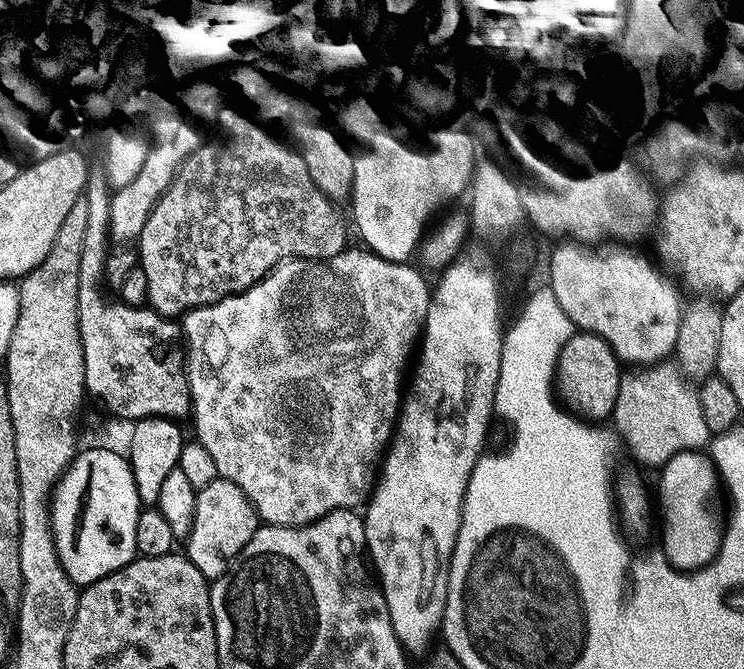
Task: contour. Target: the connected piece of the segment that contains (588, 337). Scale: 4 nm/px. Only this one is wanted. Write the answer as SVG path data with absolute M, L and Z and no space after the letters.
M577 331L566 346L562 346L562 354L556 363L554 388L569 412L589 422L600 422L611 417L615 399L618 398L621 375L620 359L605 340L589 332Z

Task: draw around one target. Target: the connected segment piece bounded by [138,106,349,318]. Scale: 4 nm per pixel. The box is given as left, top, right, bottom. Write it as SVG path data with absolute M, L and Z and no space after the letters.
M231 106L225 107L218 117L216 140L204 142L199 148L189 154L176 171L176 176L169 188L157 200L152 213L146 218L146 224L138 237L138 266L146 274L146 290L148 291L147 307L152 308L158 315L165 318L180 318L192 308L201 308L207 304L218 302L227 296L236 296L245 292L250 286L258 283L286 260L329 260L345 251L348 240L348 228L340 217L337 205L328 196L322 194L310 178L310 170L306 170L306 162L302 162L300 153L287 139L279 140L264 124L259 124L252 116L239 112Z

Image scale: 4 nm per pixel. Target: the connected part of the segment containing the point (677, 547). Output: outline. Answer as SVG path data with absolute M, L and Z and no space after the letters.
M703 451L674 454L658 472L658 500L662 514L662 545L667 562L685 574L700 571L712 563L720 551L722 528L707 509L708 498L718 488L718 477L711 457Z

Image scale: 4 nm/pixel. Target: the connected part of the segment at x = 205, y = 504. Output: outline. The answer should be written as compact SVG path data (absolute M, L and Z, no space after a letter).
M218 478L210 482L205 488L199 489L196 494L196 509L194 510L194 522L190 534L186 537L186 555L209 582L216 580L225 570L229 563L250 542L250 538L258 527L256 508L234 486L234 482Z

